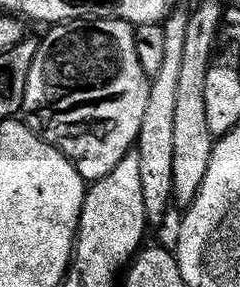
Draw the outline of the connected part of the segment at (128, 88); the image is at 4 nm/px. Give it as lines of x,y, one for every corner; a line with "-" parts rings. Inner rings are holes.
72,18
66,22
57,22
50,27
47,35
39,38
39,47
33,56
33,64
29,64
29,80
25,80
25,96
21,111
22,121
27,123
34,134
44,138
50,146
56,146
73,164
75,171
88,183
96,182
117,160
121,160
136,145
141,128
141,119
145,117
145,100
149,100
149,75
137,61
137,48
133,48
135,26
120,18

